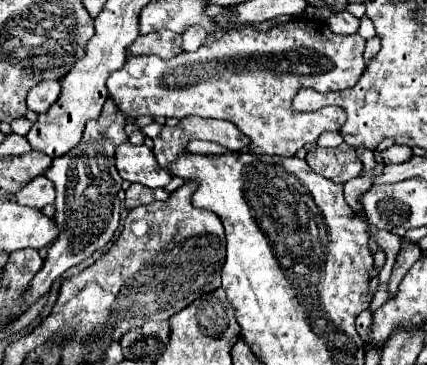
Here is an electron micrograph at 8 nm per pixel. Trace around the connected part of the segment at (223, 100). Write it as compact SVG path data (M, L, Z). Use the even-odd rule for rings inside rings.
M291 20L279 24L269 32L257 32L251 28L231 30L211 46L201 46L197 52L183 52L171 60L155 56L129 56L123 68L115 70L107 80L109 96L127 116L165 116L187 118L205 116L233 122L247 138L251 138L251 152L295 156L307 142L315 142L319 134L327 130L341 130L345 114L339 108L323 108L317 112L293 112L291 100L299 88L313 88L317 92L341 92L357 84L365 70L365 40L359 34L339 36L333 34L325 22L319 20Z

